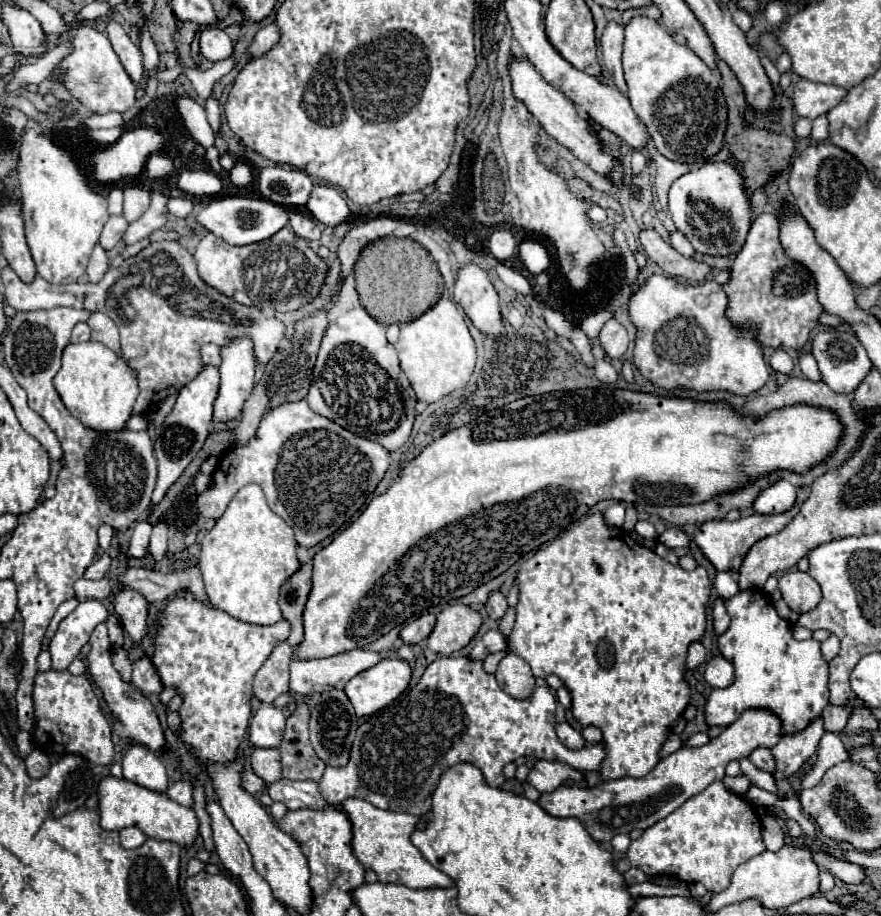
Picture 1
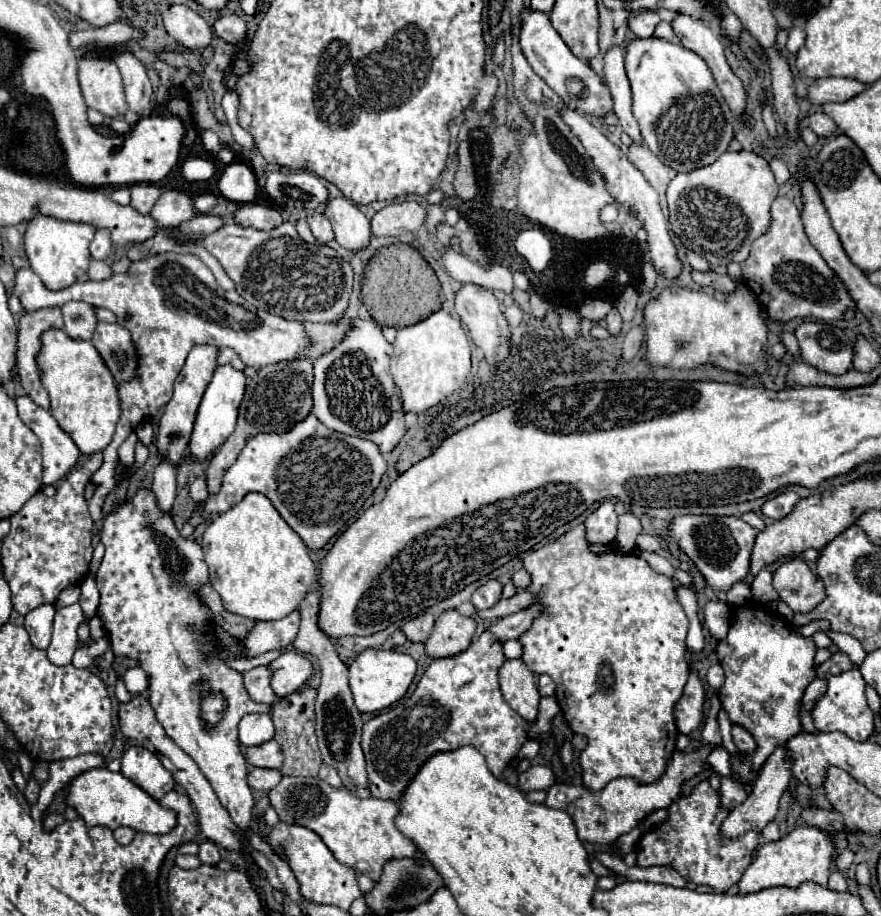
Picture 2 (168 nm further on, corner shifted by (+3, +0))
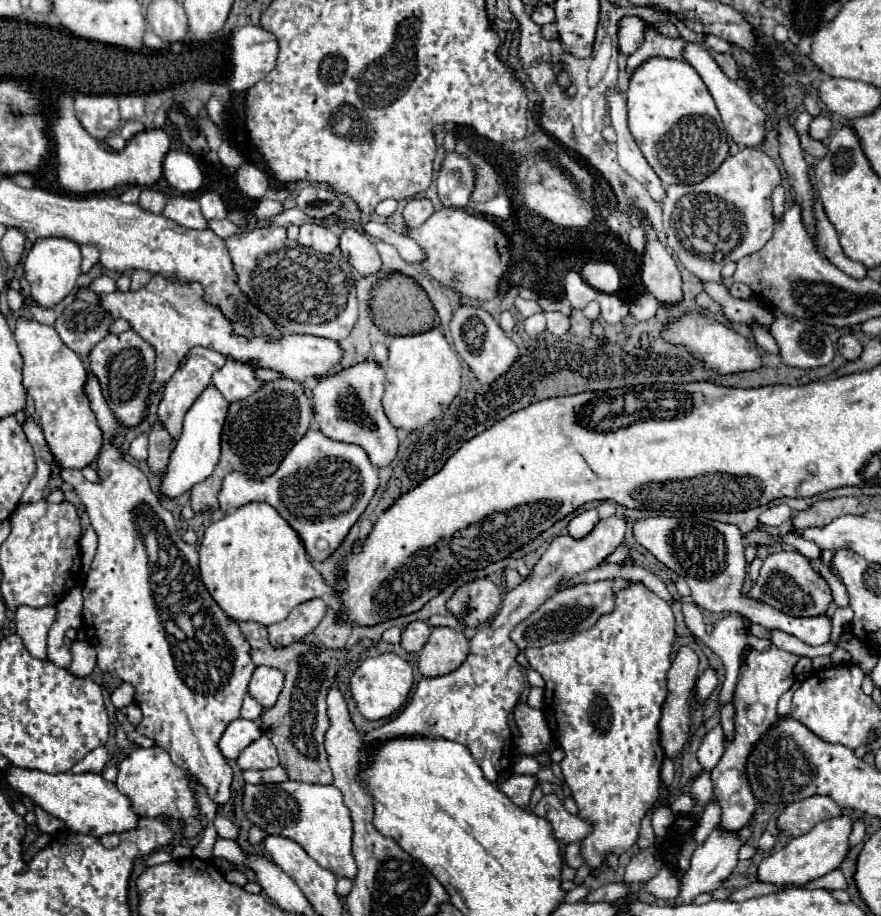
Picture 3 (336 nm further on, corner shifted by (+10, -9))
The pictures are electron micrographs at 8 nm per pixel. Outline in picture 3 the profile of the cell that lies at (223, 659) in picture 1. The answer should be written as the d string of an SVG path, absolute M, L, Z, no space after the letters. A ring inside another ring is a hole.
M310 599L296 605L284 621L268 627L270 643L274 647L286 647L294 641L300 641L320 625L326 615L326 609L328 607L322 599Z

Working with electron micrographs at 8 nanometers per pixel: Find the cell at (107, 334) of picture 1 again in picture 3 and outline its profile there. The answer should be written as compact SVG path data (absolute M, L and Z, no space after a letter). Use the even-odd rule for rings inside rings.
M124 331L120 335L110 333L88 353L88 369L98 377L104 399L120 425L136 427L148 417L146 401L150 397L150 385L154 377L156 351L136 331Z

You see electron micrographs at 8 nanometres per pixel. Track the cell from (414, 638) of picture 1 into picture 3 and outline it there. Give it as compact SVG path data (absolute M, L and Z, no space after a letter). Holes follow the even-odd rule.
M412 621L402 629L402 647L410 653L418 653L430 637L430 627L424 621Z

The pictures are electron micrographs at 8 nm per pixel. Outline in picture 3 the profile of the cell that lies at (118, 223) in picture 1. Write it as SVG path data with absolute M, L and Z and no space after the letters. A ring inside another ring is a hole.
M82 245L82 247L80 247L80 251L82 251L82 271L84 271L84 273L88 273L88 271L90 271L90 267L98 261L100 253L98 253L98 249L96 249L96 247L92 247L92 245Z

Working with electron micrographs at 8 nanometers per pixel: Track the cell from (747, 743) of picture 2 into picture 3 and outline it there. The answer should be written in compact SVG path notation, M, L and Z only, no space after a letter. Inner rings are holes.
M734 701L726 703L722 709L722 729L724 729L724 735L728 737L728 741L732 741L732 735L734 735L734 719L736 719L736 709L734 709Z

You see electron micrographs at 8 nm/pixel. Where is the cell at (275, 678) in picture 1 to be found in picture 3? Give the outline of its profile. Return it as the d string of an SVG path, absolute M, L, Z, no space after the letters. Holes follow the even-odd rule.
M246 695L240 717L242 717L242 719L250 719L250 721L258 721L258 719L260 719L260 713L262 713L260 703L258 703L256 699L252 699L250 695Z

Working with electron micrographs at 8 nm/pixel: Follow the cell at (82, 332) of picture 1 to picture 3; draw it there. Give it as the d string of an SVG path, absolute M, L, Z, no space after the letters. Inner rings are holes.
M76 299L58 317L54 329L72 351L86 357L94 345L110 333L112 323L114 317L106 309Z

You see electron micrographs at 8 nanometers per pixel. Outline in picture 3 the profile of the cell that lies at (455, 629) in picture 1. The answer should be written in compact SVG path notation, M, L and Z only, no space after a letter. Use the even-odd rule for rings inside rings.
M434 627L430 639L420 653L420 673L424 677L440 677L452 673L468 655L468 639L454 629Z

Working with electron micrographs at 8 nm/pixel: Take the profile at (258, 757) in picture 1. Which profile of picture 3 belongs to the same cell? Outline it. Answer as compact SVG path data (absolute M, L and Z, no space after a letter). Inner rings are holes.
M264 735L252 741L238 757L240 769L272 769L278 765L278 753L272 741Z

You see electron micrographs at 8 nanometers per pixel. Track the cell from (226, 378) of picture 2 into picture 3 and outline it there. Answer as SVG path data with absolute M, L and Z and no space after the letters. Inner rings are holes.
M214 385L206 387L206 391L188 409L188 413L184 417L182 435L176 441L176 447L170 455L170 463L168 463L162 483L160 483L162 497L176 499L182 493L190 491L196 483L206 481L212 475L214 467L218 465L218 457L220 457L220 433L222 433L222 425L226 419L226 411L228 411L228 403L224 401L224 397L220 395L220 391Z

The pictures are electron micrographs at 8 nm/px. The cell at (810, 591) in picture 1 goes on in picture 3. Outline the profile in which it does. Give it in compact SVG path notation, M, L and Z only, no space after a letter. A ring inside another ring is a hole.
M780 551L780 553L768 555L764 559L764 565L760 569L756 583L748 591L748 597L762 601L766 605L772 605L778 611L792 617L824 615L832 603L832 593L828 583L812 569L810 559L798 551Z

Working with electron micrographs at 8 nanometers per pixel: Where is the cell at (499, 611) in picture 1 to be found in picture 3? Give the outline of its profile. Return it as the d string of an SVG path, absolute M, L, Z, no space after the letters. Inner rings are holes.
M482 577L458 587L446 601L446 607L464 627L478 627L498 611L500 603L502 595L496 583Z

